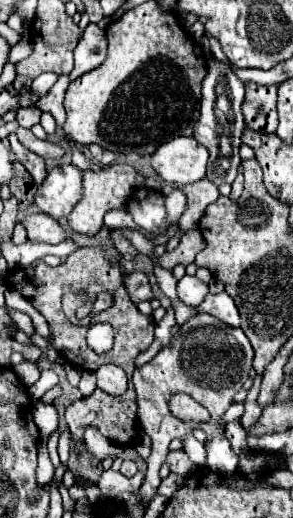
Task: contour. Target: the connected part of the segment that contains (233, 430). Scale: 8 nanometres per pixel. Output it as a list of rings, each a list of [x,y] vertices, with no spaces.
[[[240,420],[228,422],[224,434],[226,434],[226,438],[230,440],[230,444],[232,444],[232,448],[234,448],[236,454],[244,454],[244,452],[248,450],[248,446],[246,446],[246,430],[242,428]]]

